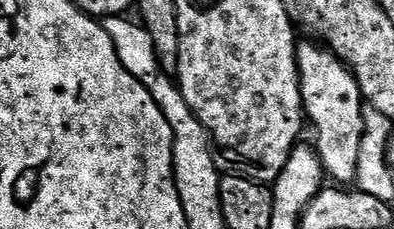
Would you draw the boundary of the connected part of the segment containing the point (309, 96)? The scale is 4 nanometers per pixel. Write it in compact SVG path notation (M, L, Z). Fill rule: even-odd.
M306 39L298 47L298 74L302 107L309 124L311 121L318 132L316 148L325 176L335 177L339 186L353 186L358 179L361 145L366 136L364 102L354 73L329 49Z

